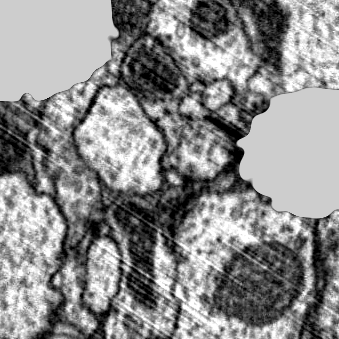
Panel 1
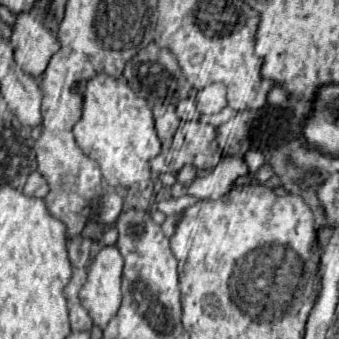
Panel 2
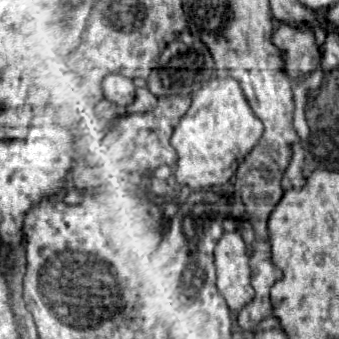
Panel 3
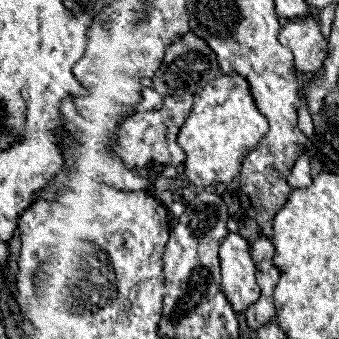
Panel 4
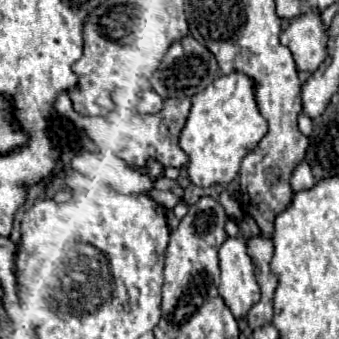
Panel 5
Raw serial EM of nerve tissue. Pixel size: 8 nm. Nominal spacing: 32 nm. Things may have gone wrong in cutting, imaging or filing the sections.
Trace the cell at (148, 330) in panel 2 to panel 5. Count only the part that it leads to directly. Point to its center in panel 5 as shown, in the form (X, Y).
(195, 319)

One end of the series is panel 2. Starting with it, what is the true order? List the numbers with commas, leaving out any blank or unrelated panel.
2, 5, 4, 3, 1

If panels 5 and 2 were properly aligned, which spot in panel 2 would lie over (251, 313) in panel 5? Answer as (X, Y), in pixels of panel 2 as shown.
(89, 319)

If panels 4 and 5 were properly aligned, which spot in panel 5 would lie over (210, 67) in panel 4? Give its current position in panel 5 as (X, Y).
(210, 68)

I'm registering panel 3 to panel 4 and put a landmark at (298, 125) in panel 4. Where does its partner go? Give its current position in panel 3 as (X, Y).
(293, 126)

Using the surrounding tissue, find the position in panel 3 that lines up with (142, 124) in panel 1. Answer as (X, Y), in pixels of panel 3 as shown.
(193, 118)

